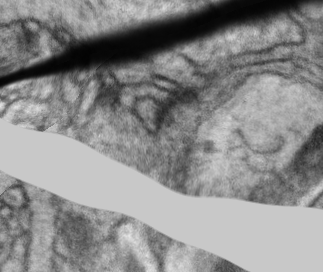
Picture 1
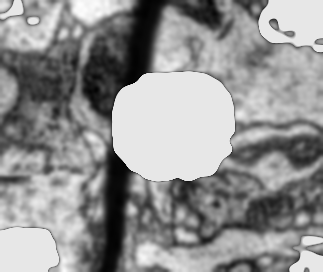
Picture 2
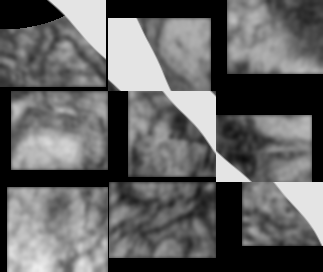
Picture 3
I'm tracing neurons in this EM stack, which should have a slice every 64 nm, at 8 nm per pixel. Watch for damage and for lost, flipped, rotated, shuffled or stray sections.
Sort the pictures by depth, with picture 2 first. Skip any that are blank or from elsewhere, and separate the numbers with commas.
2, 1, 3

